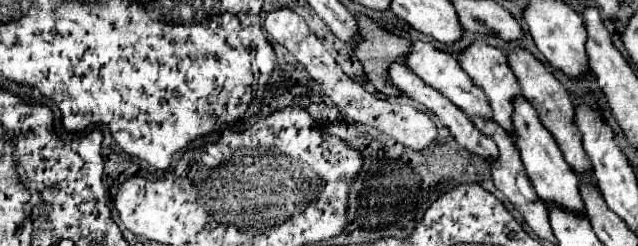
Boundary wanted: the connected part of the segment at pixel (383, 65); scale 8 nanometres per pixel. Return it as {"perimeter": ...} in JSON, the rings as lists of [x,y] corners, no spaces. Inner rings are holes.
{"perimeter":[[[359,16],[359,26],[363,32],[363,44],[355,46],[355,54],[361,60],[367,80],[387,96],[399,96],[399,90],[389,78],[389,66],[393,62],[405,64],[407,54],[411,52],[411,40],[399,38],[383,28],[379,28],[367,16]]]}

